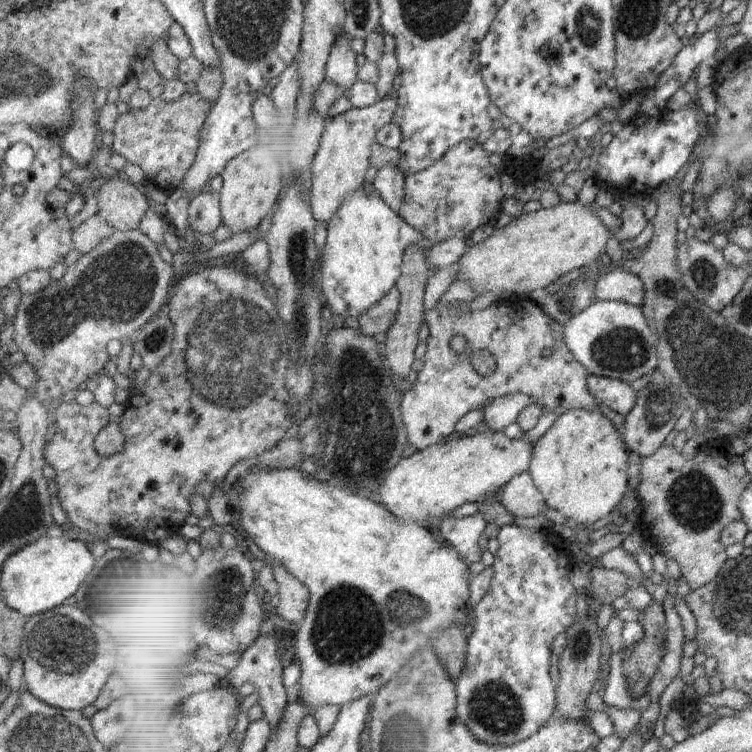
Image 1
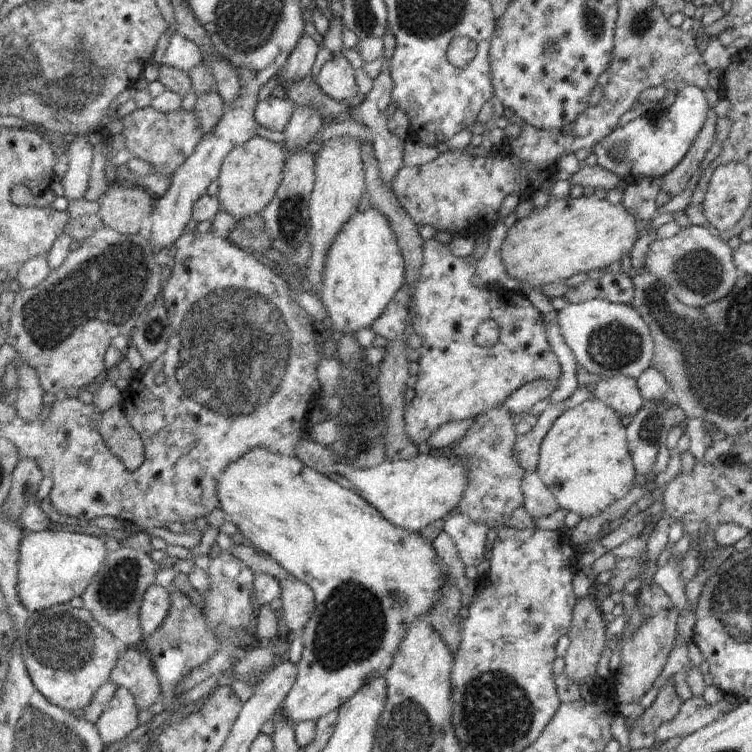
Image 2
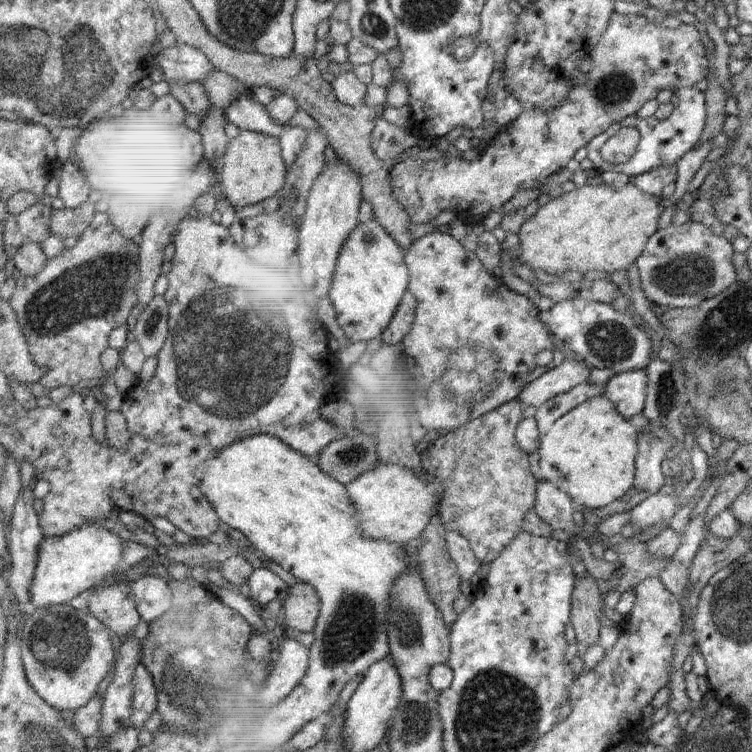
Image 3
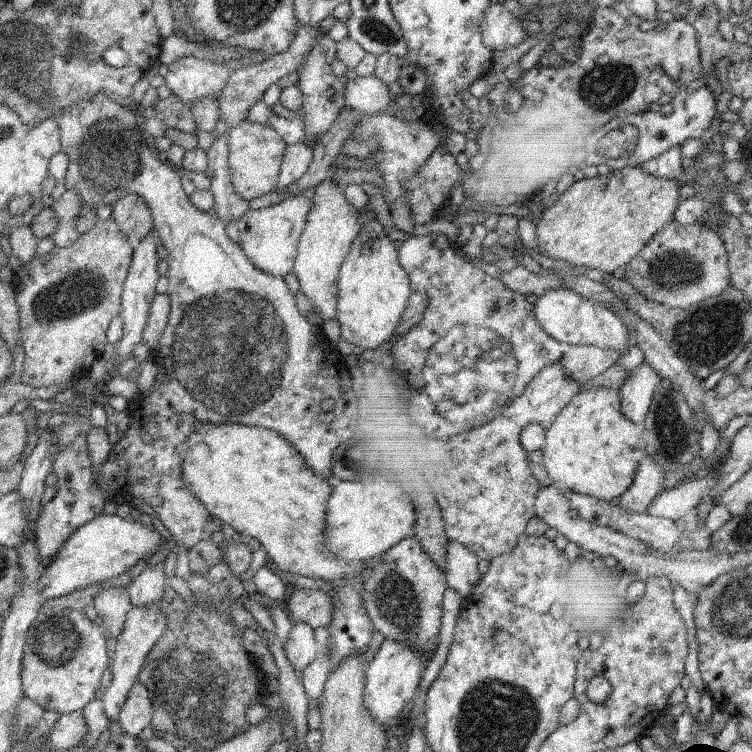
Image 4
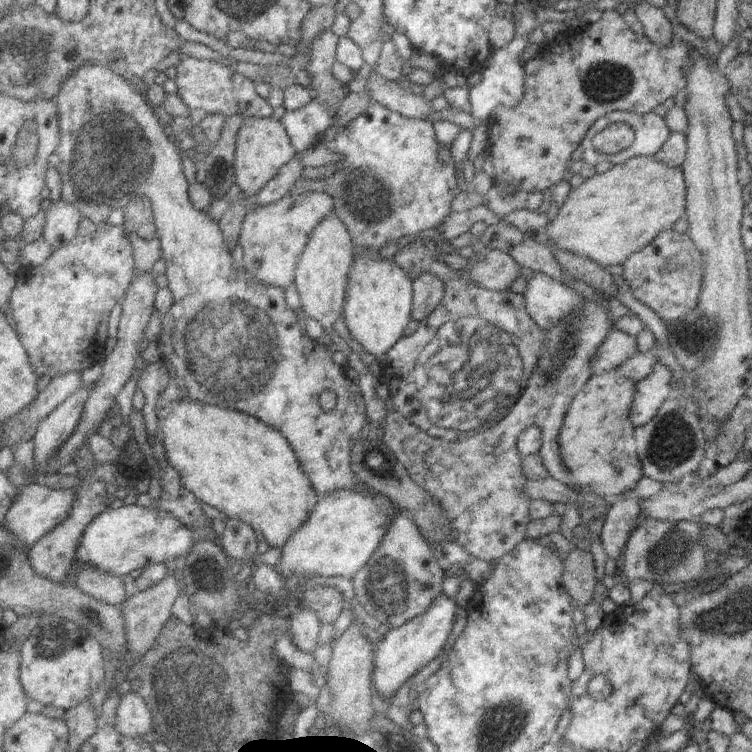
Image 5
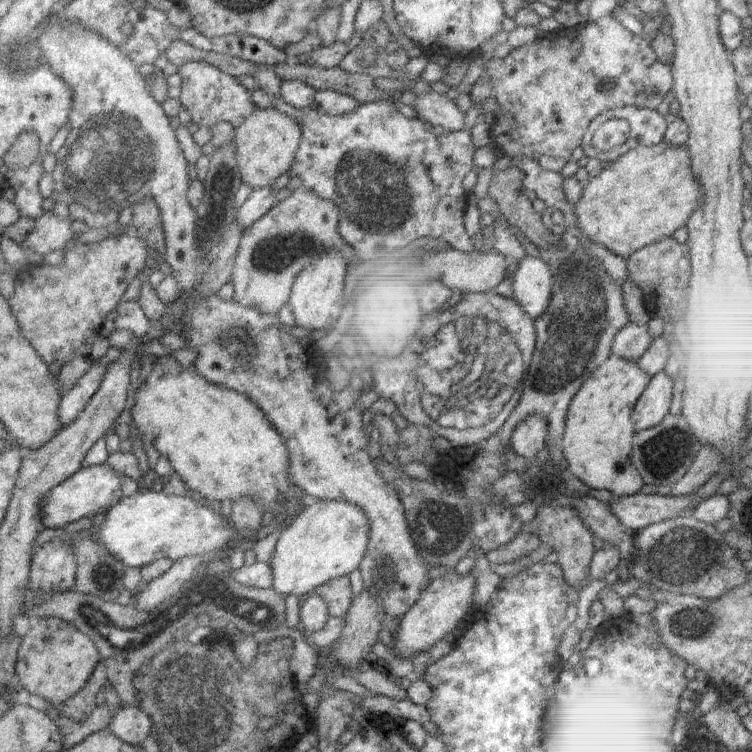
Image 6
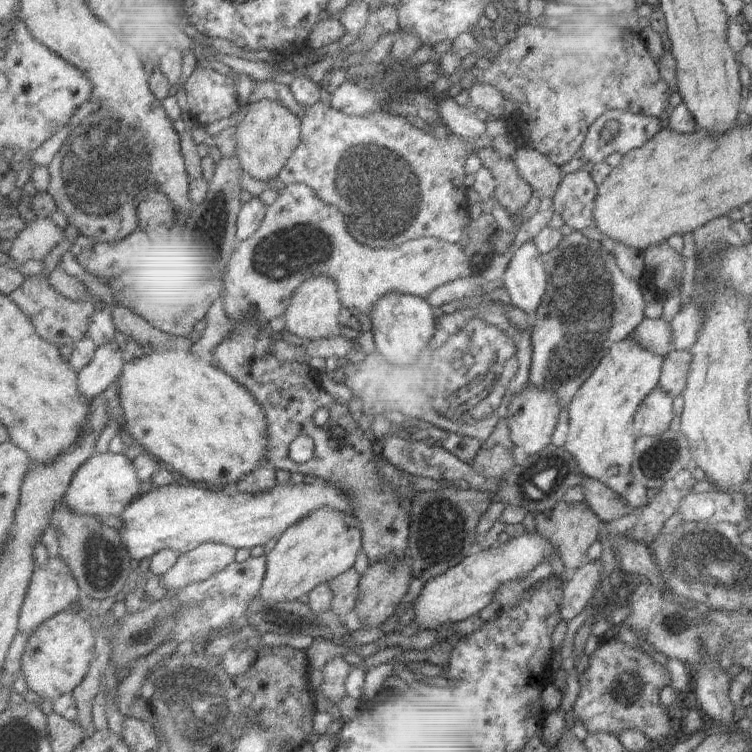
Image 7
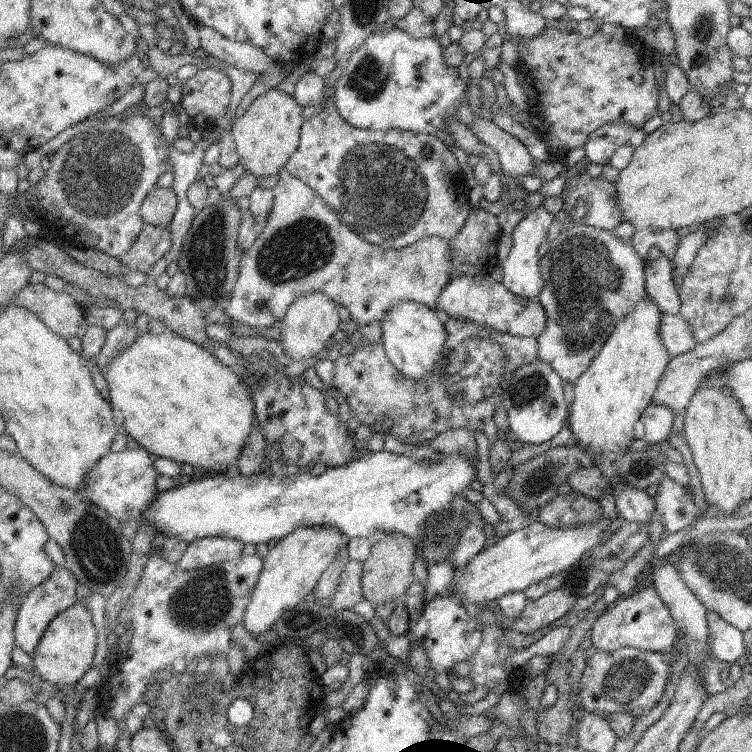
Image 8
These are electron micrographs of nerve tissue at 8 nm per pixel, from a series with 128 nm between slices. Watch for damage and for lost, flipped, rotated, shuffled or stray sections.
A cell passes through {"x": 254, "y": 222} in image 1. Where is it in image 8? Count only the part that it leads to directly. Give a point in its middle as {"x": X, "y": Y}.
{"x": 266, "y": 138}

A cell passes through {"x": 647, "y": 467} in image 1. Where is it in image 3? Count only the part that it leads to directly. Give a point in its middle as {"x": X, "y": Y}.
{"x": 750, "y": 508}

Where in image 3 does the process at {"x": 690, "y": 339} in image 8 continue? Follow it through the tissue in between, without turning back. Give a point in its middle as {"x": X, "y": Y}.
{"x": 571, "y": 374}

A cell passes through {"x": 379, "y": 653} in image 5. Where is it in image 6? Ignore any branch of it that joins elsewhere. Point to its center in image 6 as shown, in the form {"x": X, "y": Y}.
{"x": 448, "y": 601}

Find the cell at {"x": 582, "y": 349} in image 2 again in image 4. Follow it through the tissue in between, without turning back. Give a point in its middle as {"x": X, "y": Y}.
{"x": 572, "y": 320}

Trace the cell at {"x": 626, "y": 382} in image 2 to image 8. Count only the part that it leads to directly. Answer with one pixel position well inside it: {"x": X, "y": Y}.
{"x": 653, "y": 426}

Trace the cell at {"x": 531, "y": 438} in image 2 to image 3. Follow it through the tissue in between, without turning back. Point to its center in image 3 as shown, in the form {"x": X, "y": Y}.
{"x": 553, "y": 410}

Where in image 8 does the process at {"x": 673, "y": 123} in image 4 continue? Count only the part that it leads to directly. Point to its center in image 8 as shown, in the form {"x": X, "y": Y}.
{"x": 601, "y": 145}

